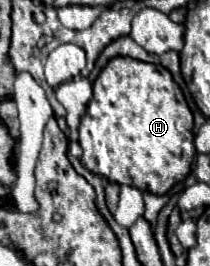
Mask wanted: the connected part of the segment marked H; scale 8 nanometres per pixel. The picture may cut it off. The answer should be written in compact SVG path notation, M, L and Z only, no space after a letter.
M116 57L100 71L94 81L94 95L80 123L80 147L84 151L82 165L108 181L138 187L154 195L168 193L176 183L184 181L194 163L194 121L192 111L182 95L182 89L174 83L168 69L154 63L144 63L132 57Z

